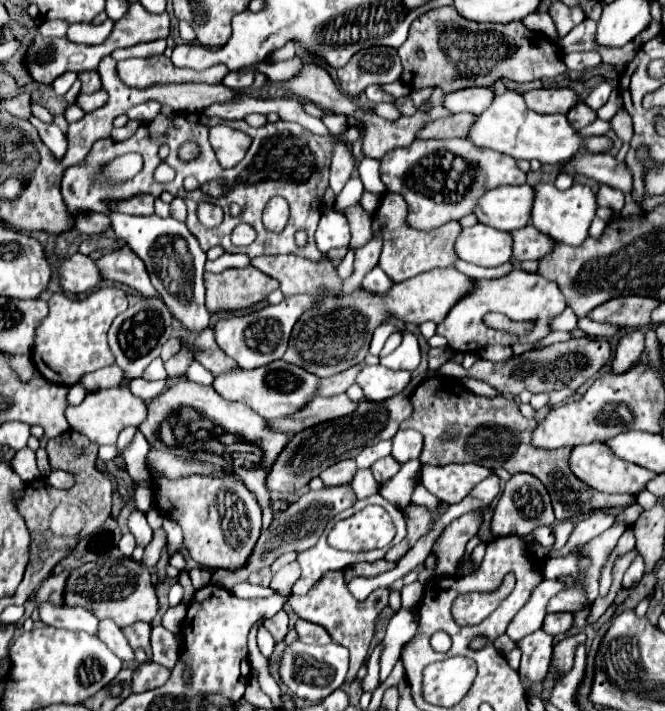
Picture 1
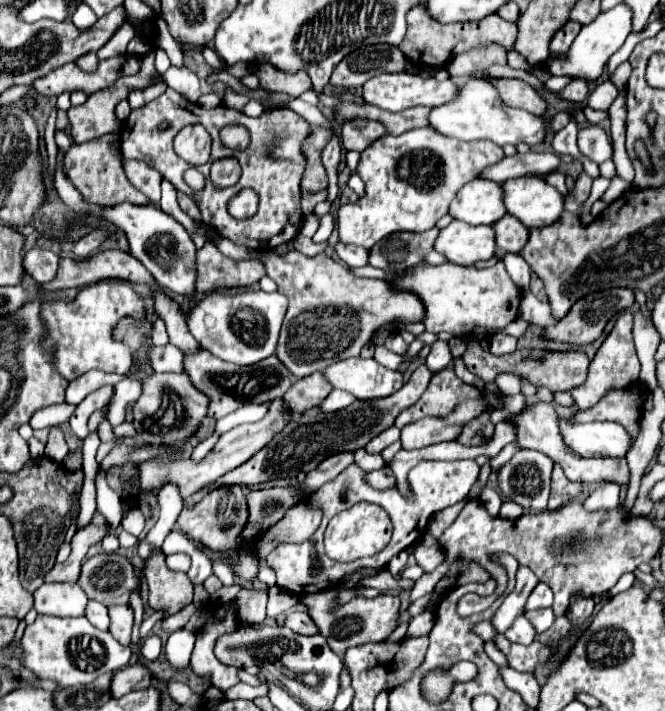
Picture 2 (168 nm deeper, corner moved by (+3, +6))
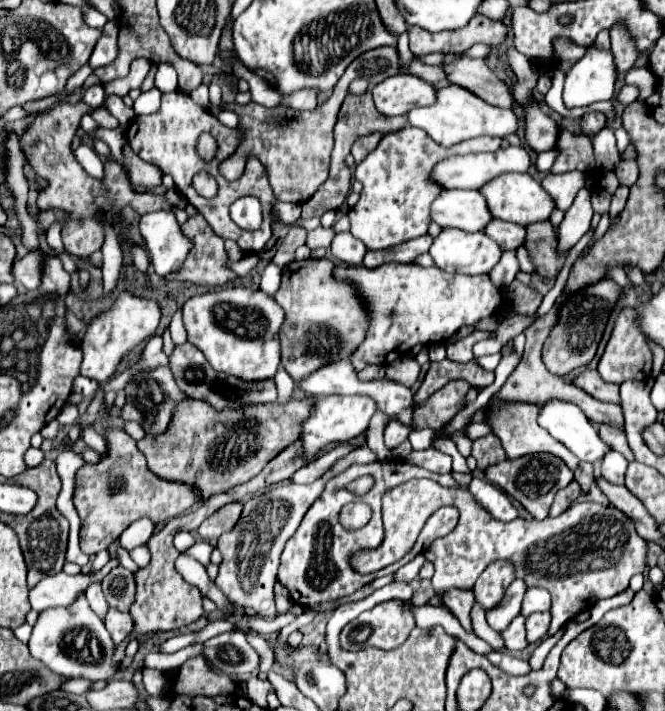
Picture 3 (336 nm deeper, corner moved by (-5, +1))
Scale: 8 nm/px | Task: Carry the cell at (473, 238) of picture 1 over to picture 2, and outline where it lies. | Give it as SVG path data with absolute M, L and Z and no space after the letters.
M454 220L440 230L434 248L454 264L472 266L476 260L490 260L494 256L494 228Z

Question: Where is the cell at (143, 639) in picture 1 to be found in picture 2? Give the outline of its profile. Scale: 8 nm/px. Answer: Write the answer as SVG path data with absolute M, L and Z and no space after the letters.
M110 606L110 620L110 634L124 646L130 646L134 610L130 606Z

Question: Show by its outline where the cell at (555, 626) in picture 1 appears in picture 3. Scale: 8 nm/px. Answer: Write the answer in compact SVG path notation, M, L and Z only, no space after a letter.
M534 613L526 617L526 641L536 643L546 637L550 625L550 613Z

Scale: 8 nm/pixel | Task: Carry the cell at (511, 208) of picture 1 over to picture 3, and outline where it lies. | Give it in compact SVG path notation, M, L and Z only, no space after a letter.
M442 191L430 205L430 217L440 227L456 227L468 233L484 231L492 219L486 199L478 191Z

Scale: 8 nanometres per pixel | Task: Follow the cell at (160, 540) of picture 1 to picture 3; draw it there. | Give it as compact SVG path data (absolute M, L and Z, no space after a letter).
M142 545L142 547L136 547L130 551L130 557L132 561L138 565L138 567L146 567L148 561L150 561L150 553L148 553L148 547Z

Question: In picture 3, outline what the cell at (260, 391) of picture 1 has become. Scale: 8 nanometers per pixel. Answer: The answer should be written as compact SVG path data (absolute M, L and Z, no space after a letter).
M182 343L182 345L174 347L174 351L170 355L170 371L174 375L174 381L178 383L178 389L182 393L186 393L186 397L202 399L202 401L210 403L216 409L224 409L224 407L236 409L236 407L250 405L250 403L272 403L272 401L278 399L276 383L272 379L258 381L258 383L246 383L242 379L222 375L222 373L214 371L210 367L210 363L206 361L206 357L202 355L202 351L198 351L190 343Z

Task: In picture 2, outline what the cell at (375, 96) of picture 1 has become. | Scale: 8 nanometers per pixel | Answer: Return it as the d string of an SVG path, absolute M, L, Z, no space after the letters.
M402 72L402 74L380 74L378 78L370 78L364 86L362 86L362 96L366 102L384 108L384 110L392 110L392 112L400 112L412 106L442 106L446 102L450 102L450 98L454 98L454 94L458 94L458 86L448 78L438 82L436 78L420 78L418 74L412 72Z

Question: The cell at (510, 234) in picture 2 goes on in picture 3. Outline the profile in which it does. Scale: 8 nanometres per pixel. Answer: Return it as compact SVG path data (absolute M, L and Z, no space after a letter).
M490 219L490 223L484 227L484 233L494 239L502 251L516 249L524 243L526 229L518 227L516 223L506 223L502 219Z

